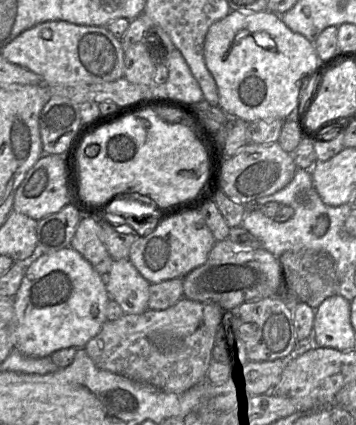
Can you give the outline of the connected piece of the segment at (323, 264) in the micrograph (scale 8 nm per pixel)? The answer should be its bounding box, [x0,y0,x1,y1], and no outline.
[278,250,340,309]

